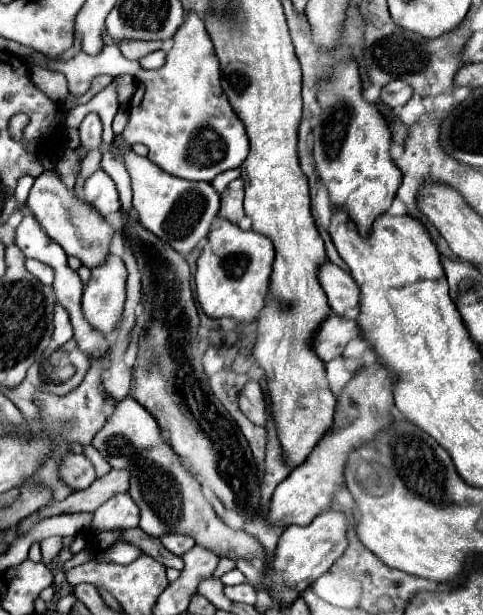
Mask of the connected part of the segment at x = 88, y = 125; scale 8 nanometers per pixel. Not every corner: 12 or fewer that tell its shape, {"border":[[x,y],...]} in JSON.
{"border":[[96,113],[80,125],[80,143],[86,151],[100,149],[102,125]]}

